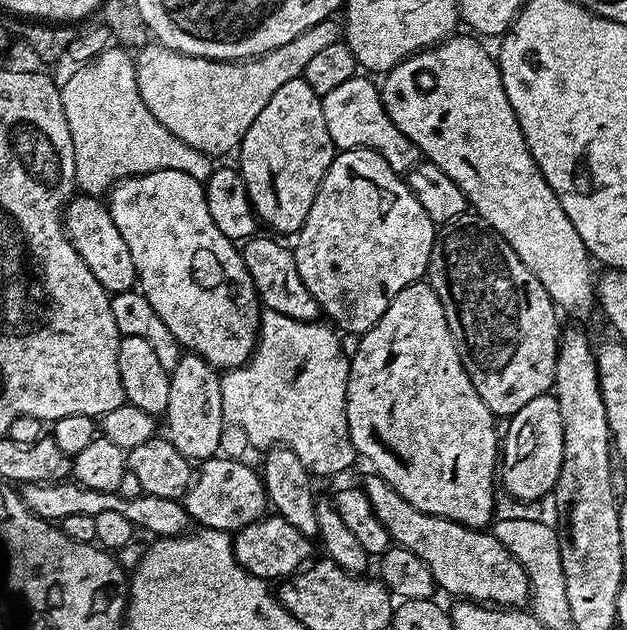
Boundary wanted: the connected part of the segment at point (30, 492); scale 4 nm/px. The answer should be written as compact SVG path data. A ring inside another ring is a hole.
M75 480L63 482L25 482L18 490L20 499L30 508L32 514L45 518L47 522L56 524L68 516L75 514L98 516L98 512L118 512L130 520L133 527L149 530L156 538L178 538L189 533L190 519L183 501L162 496L140 494L136 498L124 498L119 492L97 492L94 488L81 486Z

